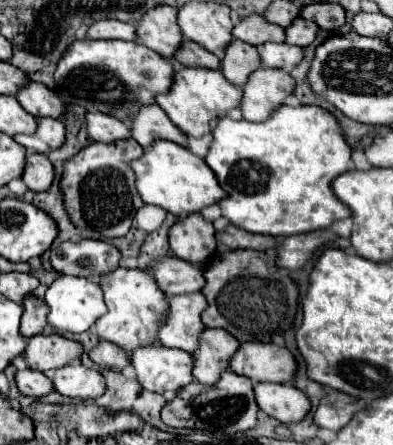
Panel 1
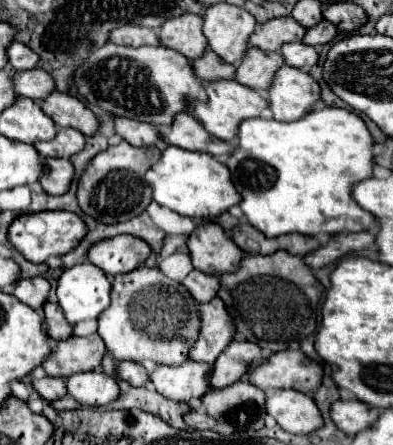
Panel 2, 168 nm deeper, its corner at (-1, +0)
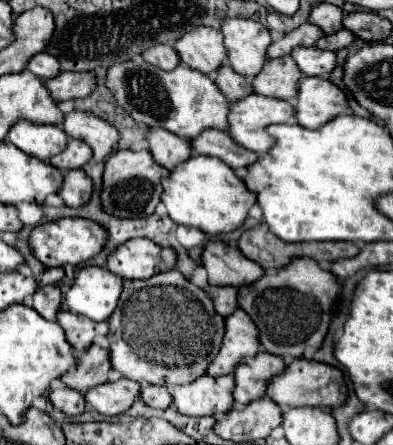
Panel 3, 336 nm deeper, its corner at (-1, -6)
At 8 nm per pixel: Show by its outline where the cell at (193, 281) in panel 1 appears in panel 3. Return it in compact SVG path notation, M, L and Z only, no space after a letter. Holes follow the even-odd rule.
M207 284L203 290L209 292L209 298L213 300L215 312L221 314L223 318L229 316L229 312L233 312L237 308L237 298L235 298L237 288L233 288L233 286L209 286Z

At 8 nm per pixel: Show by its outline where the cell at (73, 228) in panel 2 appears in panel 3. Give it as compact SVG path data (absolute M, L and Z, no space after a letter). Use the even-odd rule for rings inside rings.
M61 218L61 220L43 222L43 224L35 226L35 230L29 234L27 244L43 266L51 266L51 268L65 266L65 264L75 266L75 264L87 262L89 258L99 254L105 246L105 236L107 236L107 232L97 222L85 220L85 218Z

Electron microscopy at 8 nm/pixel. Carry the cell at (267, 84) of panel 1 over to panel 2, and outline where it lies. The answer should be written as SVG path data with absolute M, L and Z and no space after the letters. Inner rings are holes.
M283 66L275 74L273 86L267 92L267 100L275 120L299 120L321 100L321 86L311 74Z

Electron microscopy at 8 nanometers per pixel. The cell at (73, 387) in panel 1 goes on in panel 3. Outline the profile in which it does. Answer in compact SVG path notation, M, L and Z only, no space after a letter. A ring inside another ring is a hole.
M119 378L117 382L105 382L89 388L83 396L89 408L103 416L119 416L127 412L137 398L139 384L129 378Z

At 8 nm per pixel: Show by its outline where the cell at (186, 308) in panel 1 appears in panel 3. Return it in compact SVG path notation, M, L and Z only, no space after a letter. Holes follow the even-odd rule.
M237 310L225 318L225 334L223 334L221 350L211 360L207 374L209 376L231 374L235 364L243 356L253 356L257 352L259 352L257 328L243 310Z

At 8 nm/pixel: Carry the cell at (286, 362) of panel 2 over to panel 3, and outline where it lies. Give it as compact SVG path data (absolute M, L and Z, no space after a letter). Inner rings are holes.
M305 358L293 360L267 386L267 396L273 402L277 402L281 408L295 408L295 406L333 408L333 404L341 404L341 400L345 400L345 392L347 392L347 386L343 382L343 374L339 368L333 368L329 364L321 364L315 360L305 360Z

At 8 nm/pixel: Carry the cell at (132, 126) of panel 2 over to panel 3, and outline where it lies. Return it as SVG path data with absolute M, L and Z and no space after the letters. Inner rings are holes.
M149 128L145 138L147 138L147 144L149 144L151 156L157 160L157 164L161 164L167 170L171 170L181 160L187 160L191 156L189 140L173 136L171 132Z

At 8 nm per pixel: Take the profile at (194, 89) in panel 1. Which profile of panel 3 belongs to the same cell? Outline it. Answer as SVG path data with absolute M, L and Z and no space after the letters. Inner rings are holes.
M249 94L229 104L229 136L243 148L257 154L269 150L269 134L265 128L277 122L293 122L293 106L279 98Z

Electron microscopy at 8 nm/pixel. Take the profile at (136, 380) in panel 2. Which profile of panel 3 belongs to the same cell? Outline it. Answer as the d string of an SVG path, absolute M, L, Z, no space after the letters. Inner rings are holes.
M153 384L141 386L141 400L151 408L161 408L161 410L165 410L173 404L169 390L165 386L153 386Z

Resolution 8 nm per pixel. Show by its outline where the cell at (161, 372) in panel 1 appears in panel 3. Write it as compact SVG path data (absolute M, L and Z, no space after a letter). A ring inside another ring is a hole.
M203 374L189 384L175 386L171 390L171 396L173 396L175 408L185 416L221 416L233 406L233 396L229 392L229 388L233 388L233 376L231 374L219 376L219 378Z

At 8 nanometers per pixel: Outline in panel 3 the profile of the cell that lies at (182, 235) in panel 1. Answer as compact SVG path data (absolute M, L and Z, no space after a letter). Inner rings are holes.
M207 242L201 254L201 264L205 266L209 284L213 286L241 286L263 276L263 268L257 262L245 258L239 248L223 242Z

